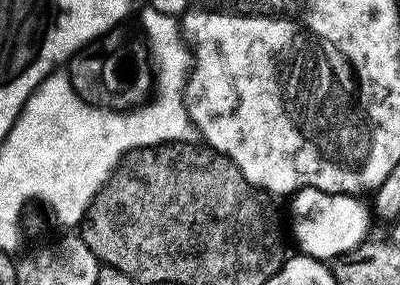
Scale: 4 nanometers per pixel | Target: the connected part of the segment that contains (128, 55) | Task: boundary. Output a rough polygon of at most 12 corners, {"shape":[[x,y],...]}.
{"shape":[[111,29],[67,62],[86,103],[132,111],[154,68],[143,36]]}

